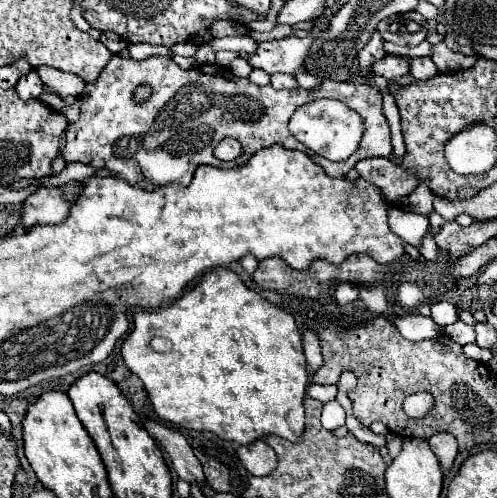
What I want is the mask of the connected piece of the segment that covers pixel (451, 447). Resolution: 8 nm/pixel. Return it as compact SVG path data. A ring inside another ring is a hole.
M438 432L438 434L434 434L428 442L430 442L432 452L438 456L442 468L450 470L454 458L456 458L456 454L458 454L456 438L454 438L452 434L448 434L448 432Z

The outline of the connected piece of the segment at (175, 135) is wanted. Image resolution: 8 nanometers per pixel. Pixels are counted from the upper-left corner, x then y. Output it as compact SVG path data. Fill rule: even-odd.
M114 54L112 60L106 64L104 72L94 84L86 84L82 96L78 96L80 102L80 118L76 122L70 122L66 126L66 148L62 152L62 158L66 162L82 162L92 168L106 168L126 182L134 184L136 182L136 162L140 172L144 174L146 180L150 180L156 186L166 186L166 184L188 184L192 180L194 170L200 164L210 164L210 166L220 166L220 168L234 168L242 166L256 150L266 148L274 142L280 142L284 148L290 150L302 150L306 152L314 162L324 166L324 170L330 176L346 176L350 168L358 160L372 158L372 156L392 156L393 146L391 142L391 131L386 117L383 114L382 92L378 86L368 86L368 84L352 84L352 82L334 82L334 80L324 80L318 88L312 90L302 90L302 88L290 88L290 90L274 90L272 86L256 86L248 78L238 78L234 76L228 68L216 66L216 64L198 64L190 70L182 70L170 56L150 56L146 60L132 60L132 58L122 58L120 54ZM144 84L152 90L152 94L136 102L134 100L134 90ZM316 98L334 98L356 110L362 120L364 120L364 138L360 148L344 162L330 162L326 158L320 158L312 154L304 144L296 144L296 138L288 130L288 120L294 114L294 110L310 100ZM224 138L236 138L242 144L242 154L232 160L216 160L214 148L220 140Z

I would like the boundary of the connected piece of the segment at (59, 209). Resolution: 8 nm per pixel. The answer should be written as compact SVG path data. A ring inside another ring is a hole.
M40 186L24 202L22 224L26 228L34 224L60 224L70 216L72 204L64 200L64 186Z

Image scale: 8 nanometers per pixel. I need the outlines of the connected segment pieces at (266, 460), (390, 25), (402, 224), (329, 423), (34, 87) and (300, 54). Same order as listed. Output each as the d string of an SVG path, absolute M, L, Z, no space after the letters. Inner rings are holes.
M254 440L248 446L240 446L238 456L252 476L270 474L278 464L276 452L264 440Z
M408 12L400 16L390 16L378 24L378 32L382 34L384 40L394 42L398 46L418 46L426 38L426 20L418 12ZM408 22L418 22L420 30L418 32L408 32L406 24Z
M390 208L388 222L390 222L390 230L396 232L400 238L404 238L414 248L420 248L426 232L428 232L428 226L430 226L428 216L398 210L398 208Z
M336 400L326 402L322 408L322 426L326 430L334 430L342 424L344 424L344 408Z
M36 70L28 72L28 76L22 76L18 80L18 84L16 84L16 92L18 92L18 96L22 100L38 98L42 94L42 90L44 90L44 84L42 84L42 80L40 80L40 76L38 76Z
M310 34L306 38L296 38L288 36L282 40L272 40L272 42L260 42L258 50L250 54L248 64L252 68L262 68L268 74L274 72L286 72L286 74L296 74L304 70L304 62L308 58L310 46L314 44L316 36Z

